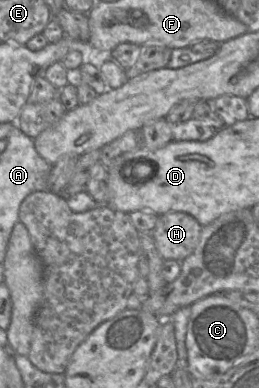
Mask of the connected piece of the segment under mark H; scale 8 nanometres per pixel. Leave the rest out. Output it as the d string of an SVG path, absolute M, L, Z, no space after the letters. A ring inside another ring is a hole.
M171 211L159 215L151 235L164 260L182 262L195 250L202 225L190 214Z

